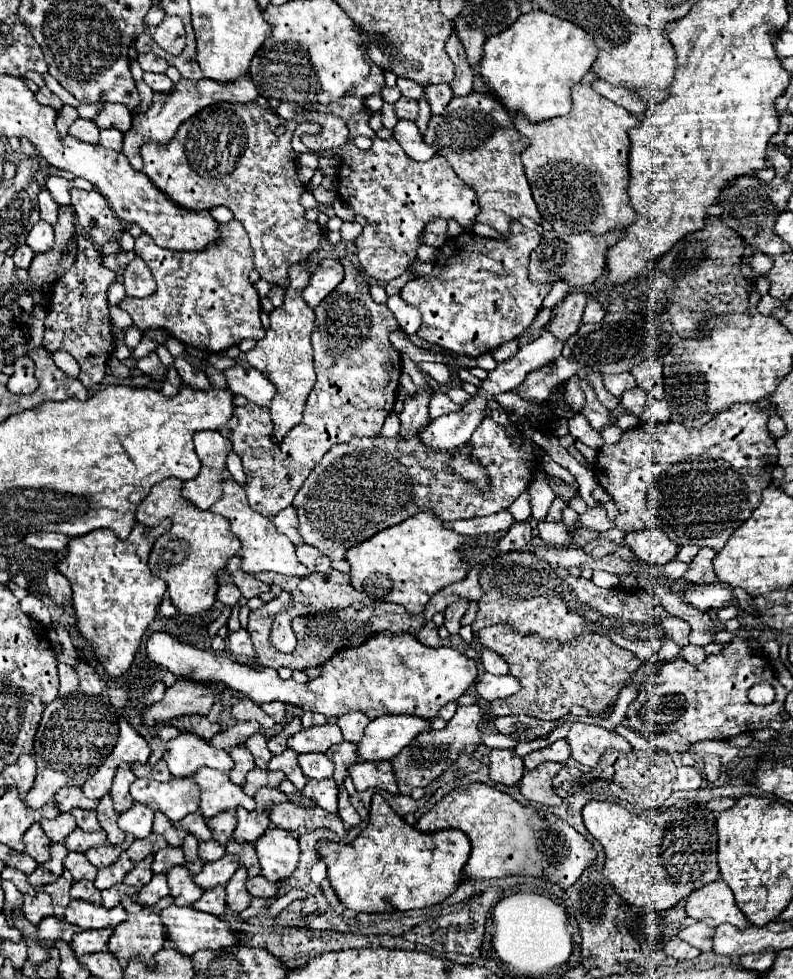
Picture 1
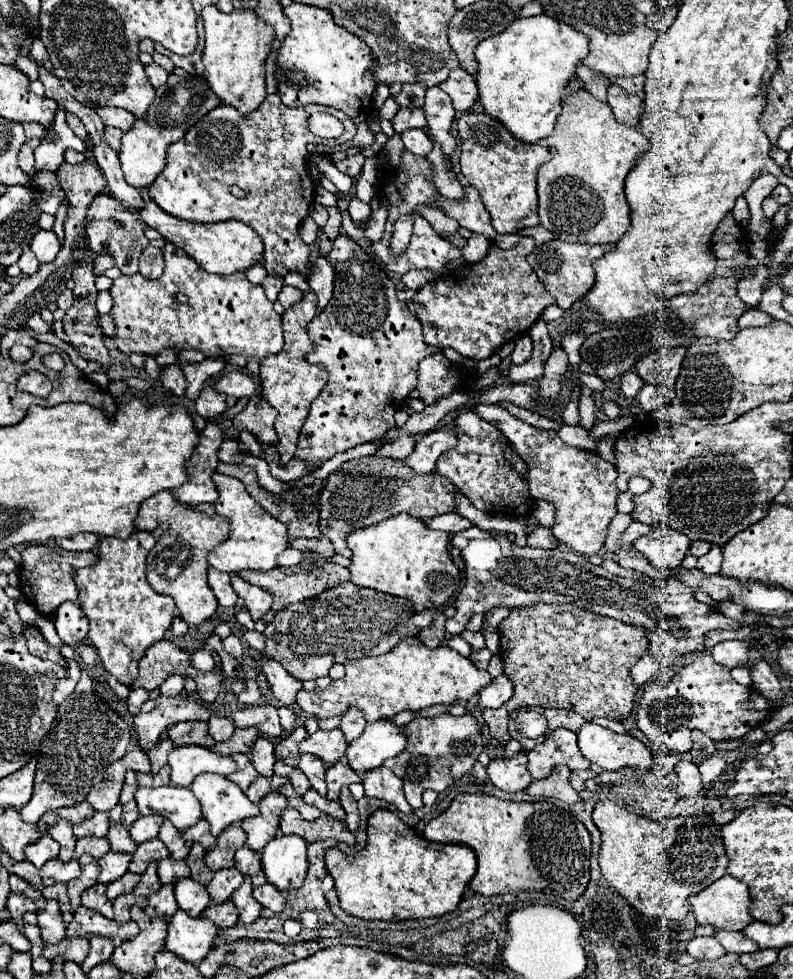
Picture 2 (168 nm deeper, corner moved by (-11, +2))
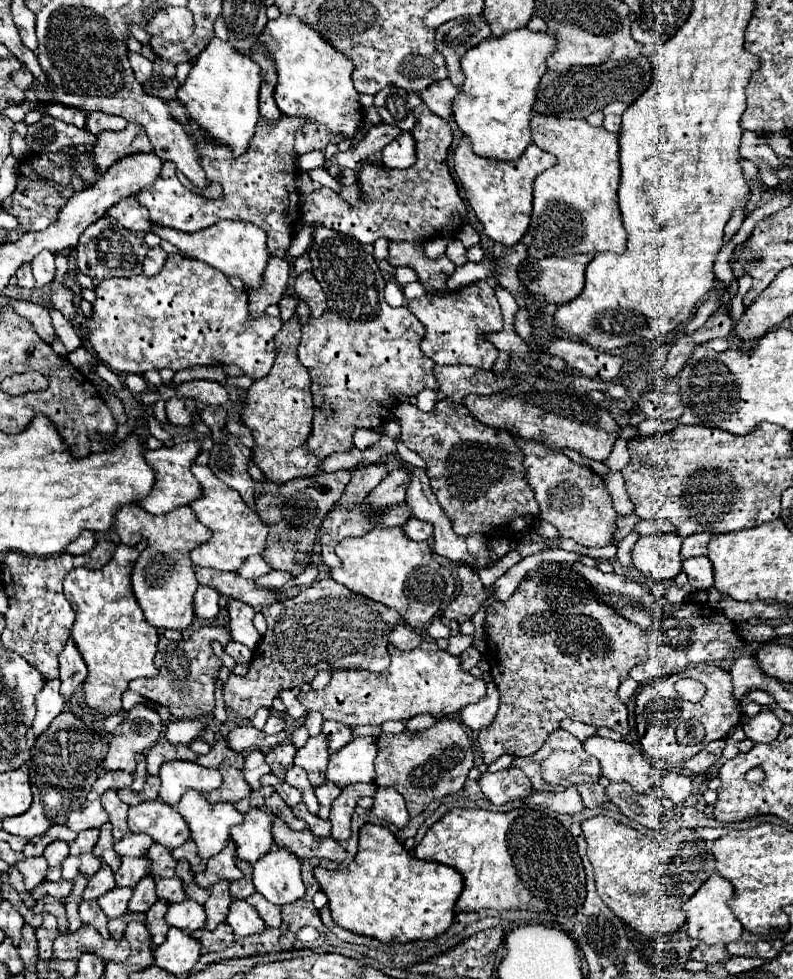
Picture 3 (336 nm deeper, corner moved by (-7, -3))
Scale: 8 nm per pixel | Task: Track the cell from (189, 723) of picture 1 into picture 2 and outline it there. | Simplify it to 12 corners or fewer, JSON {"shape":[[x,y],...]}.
{"shape":[[177,723],[167,731],[175,747],[213,747],[209,723]]}

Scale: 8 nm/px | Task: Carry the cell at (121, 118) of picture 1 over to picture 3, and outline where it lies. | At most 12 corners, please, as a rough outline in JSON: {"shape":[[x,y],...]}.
{"shape":[[103,112],[87,114],[91,134],[125,130],[127,120]]}

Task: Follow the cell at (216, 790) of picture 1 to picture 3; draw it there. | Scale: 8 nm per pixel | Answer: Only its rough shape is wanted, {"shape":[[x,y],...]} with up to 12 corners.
{"shape":[[189,790],[177,804],[205,862],[243,822],[233,804]]}

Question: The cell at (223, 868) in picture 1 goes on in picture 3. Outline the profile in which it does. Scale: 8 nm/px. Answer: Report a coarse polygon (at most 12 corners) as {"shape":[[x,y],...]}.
{"shape":[[229,882],[211,888],[205,902],[207,930],[215,930],[227,918],[231,904]]}

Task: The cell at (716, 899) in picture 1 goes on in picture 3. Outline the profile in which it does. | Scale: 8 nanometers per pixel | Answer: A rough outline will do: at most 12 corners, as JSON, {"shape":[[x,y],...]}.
{"shape":[[719,874],[683,904],[687,934],[729,944],[743,926],[727,902],[733,886]]}

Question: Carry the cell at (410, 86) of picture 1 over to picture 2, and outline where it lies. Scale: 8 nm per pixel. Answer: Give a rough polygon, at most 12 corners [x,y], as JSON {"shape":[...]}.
{"shape":[[393,83],[391,97],[401,107],[421,107],[427,85]]}

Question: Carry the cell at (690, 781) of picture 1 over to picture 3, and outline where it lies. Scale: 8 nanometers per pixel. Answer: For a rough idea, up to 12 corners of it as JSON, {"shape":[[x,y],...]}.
{"shape":[[675,770],[655,788],[657,798],[681,804],[691,794],[691,780]]}

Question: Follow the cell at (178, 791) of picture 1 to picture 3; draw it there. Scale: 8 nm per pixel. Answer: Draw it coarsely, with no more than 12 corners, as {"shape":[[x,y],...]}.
{"shape":[[161,798],[129,808],[129,830],[175,850],[189,828]]}

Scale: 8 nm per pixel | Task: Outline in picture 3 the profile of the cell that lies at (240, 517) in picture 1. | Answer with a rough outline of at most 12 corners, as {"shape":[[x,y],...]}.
{"shape":[[207,466],[189,506],[211,530],[197,566],[233,572],[265,550],[269,530]]}

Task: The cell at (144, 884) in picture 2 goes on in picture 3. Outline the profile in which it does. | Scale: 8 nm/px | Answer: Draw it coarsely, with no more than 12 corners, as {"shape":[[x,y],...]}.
{"shape":[[153,876],[133,888],[131,912],[147,912],[155,902]]}

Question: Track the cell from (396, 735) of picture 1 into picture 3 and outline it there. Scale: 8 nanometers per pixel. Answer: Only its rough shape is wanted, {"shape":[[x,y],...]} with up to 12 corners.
{"shape":[[359,736],[333,752],[327,780],[373,782],[377,740]]}

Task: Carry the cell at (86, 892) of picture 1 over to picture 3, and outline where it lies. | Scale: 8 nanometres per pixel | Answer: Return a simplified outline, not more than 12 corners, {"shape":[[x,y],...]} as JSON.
{"shape":[[83,900],[79,916],[83,924],[93,926],[105,938],[107,916],[95,900]]}

